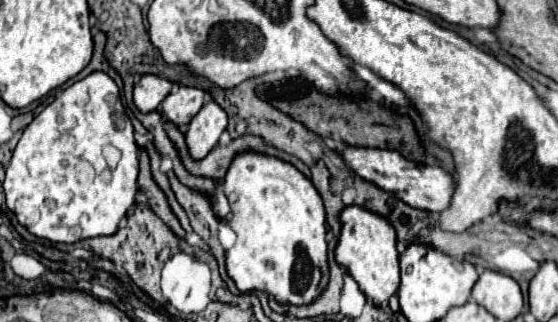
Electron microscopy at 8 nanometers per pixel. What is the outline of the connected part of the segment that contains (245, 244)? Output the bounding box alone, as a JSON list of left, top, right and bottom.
[223,151,329,305]

